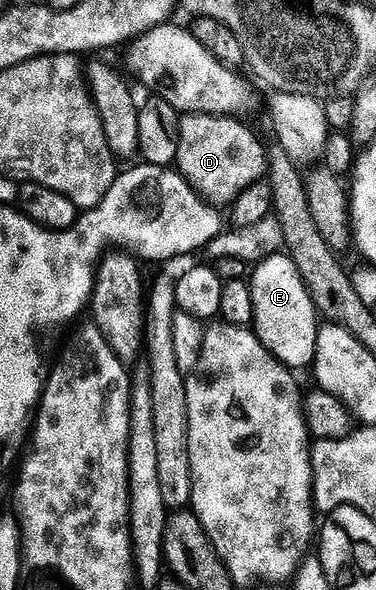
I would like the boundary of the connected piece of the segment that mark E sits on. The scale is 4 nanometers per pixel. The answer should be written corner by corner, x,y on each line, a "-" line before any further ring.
279,251
255,264
253,271
249,287
254,299
252,329
256,336
263,347
289,370
309,368
316,360
318,333
322,325
297,263
291,254

